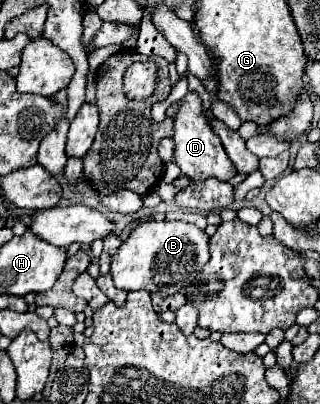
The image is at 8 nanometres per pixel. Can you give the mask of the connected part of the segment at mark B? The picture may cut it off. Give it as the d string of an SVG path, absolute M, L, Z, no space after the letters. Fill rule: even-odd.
M143 220L111 258L111 276L121 290L149 290L175 294L193 284L203 264L209 260L209 236L187 222Z

